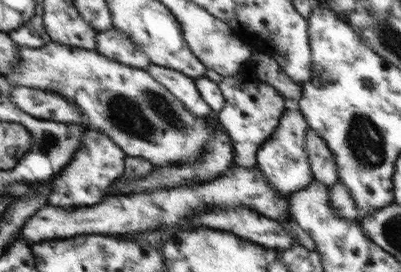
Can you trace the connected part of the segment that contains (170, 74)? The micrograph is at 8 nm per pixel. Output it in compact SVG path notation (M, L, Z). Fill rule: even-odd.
M155 64L148 65L145 70L149 72L149 75L155 76L159 83L164 84L193 115L205 118L211 113L212 107L209 107L200 94L199 87L195 87L194 78L185 75L184 72L175 71L173 68Z

